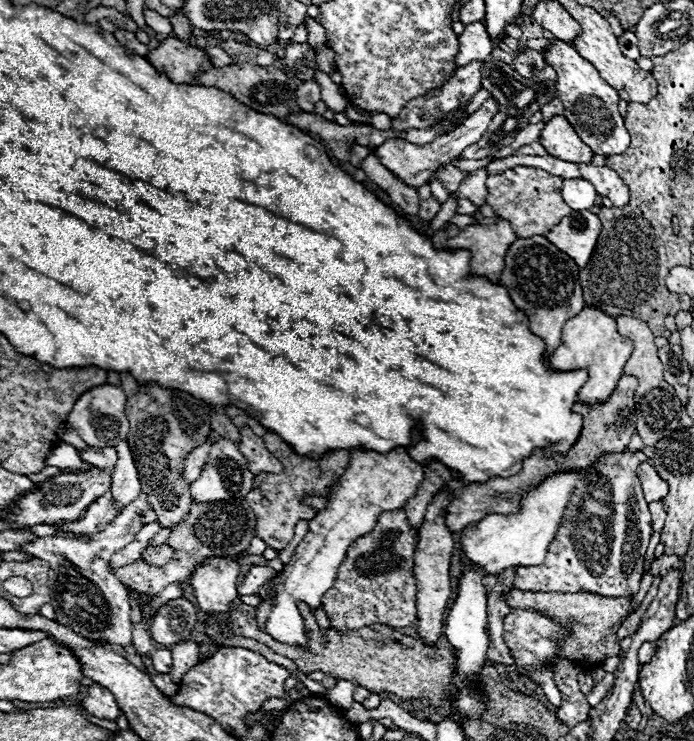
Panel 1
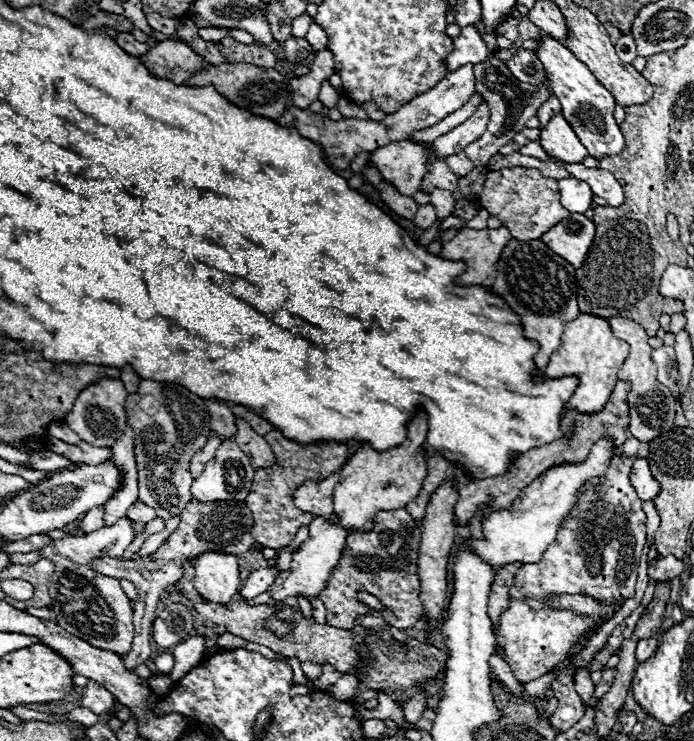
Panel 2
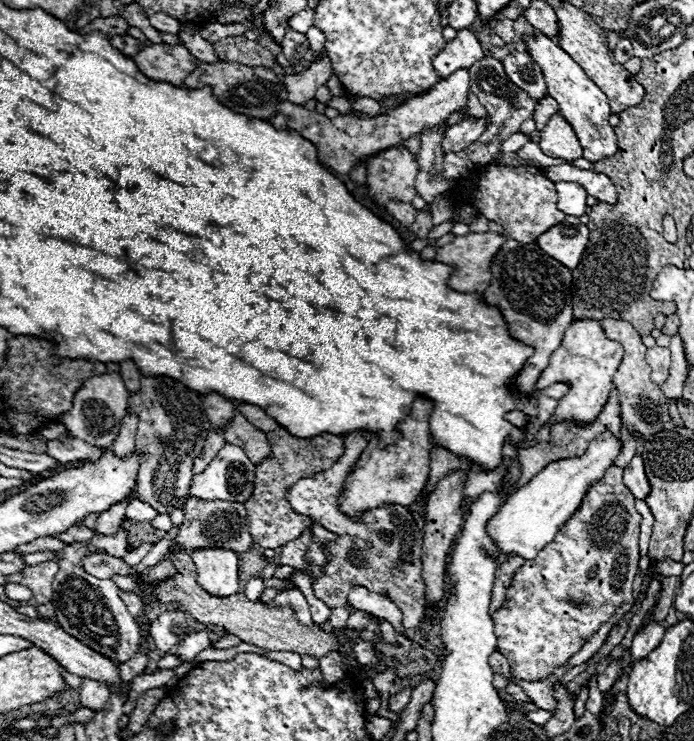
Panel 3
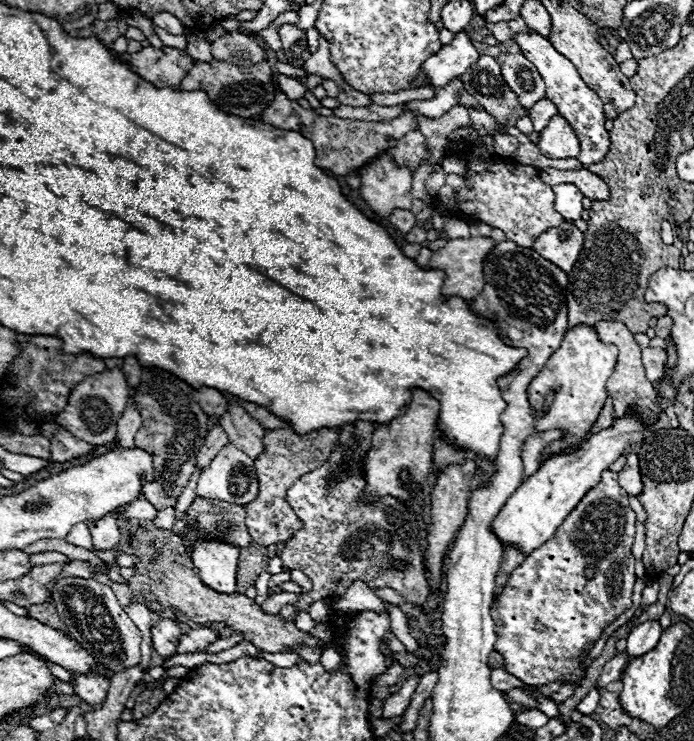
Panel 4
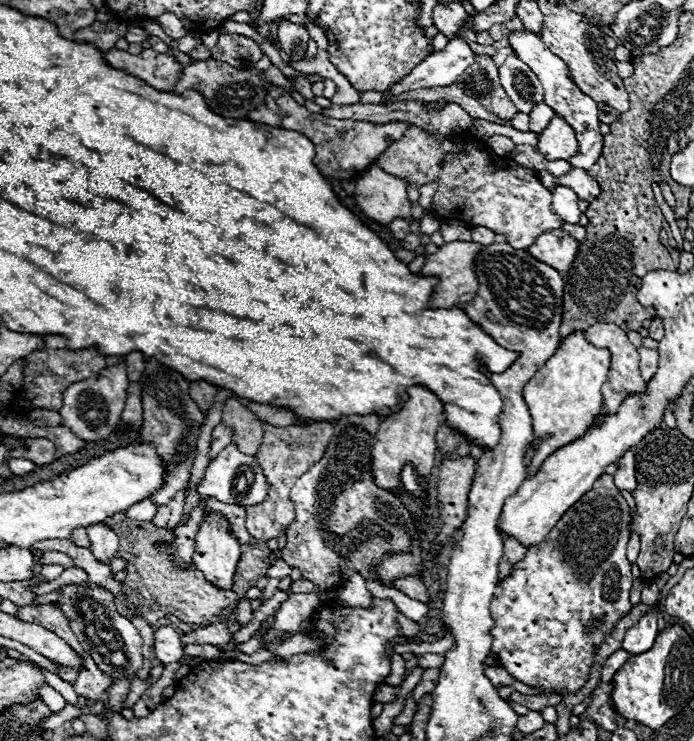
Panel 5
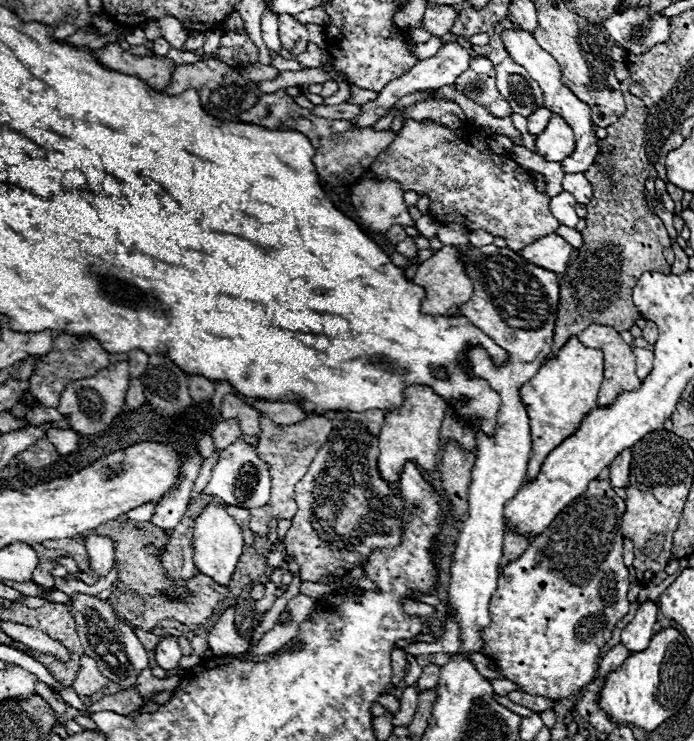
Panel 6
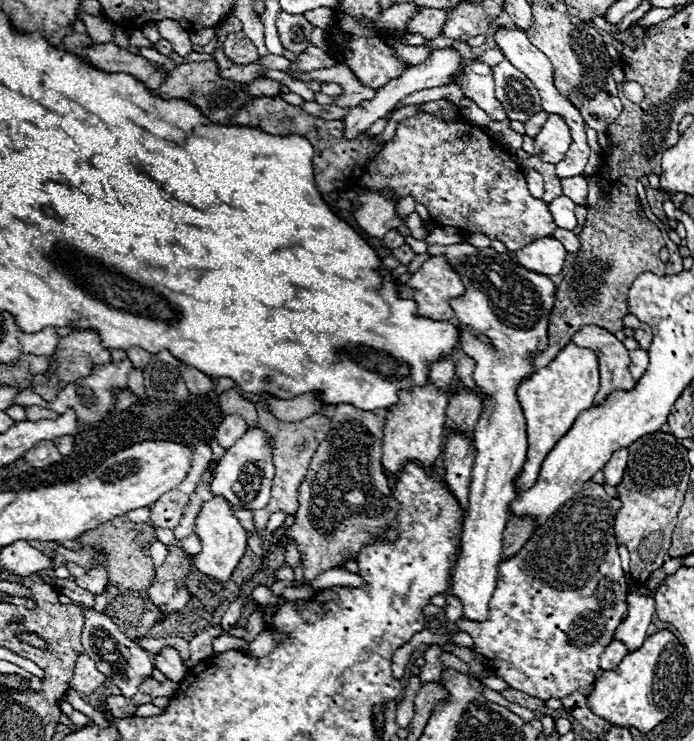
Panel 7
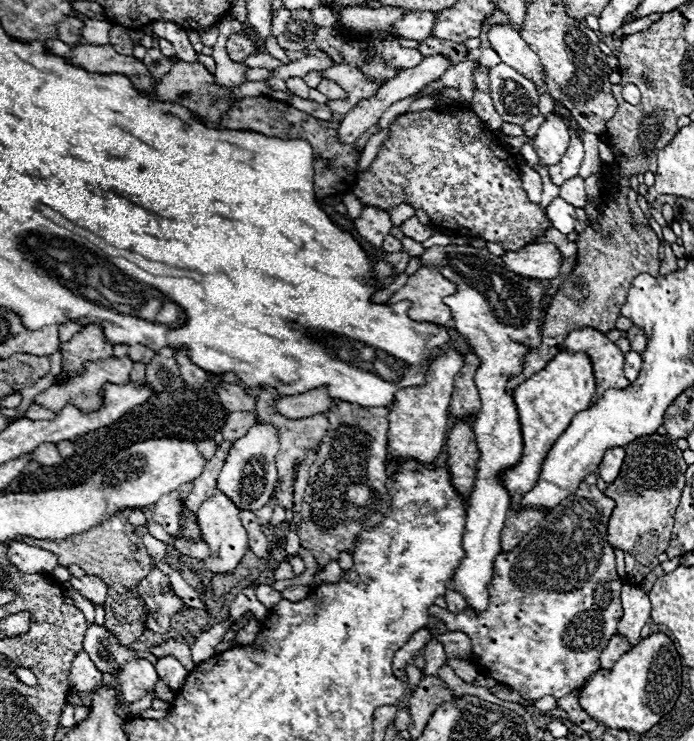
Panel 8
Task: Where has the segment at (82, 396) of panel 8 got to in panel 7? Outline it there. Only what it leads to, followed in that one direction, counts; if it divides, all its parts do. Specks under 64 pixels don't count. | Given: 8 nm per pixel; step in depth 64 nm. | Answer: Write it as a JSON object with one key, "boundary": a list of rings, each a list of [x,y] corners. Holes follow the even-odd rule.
{"boundary":[[[126,358],[126,360],[120,360],[120,362],[110,362],[110,364],[104,364],[104,366],[96,366],[96,368],[92,368],[92,374],[90,374],[90,376],[66,384],[66,386],[58,392],[56,400],[52,400],[52,402],[46,402],[42,396],[34,394],[32,390],[22,390],[22,392],[16,394],[14,404],[20,404],[20,406],[32,406],[32,404],[36,404],[36,406],[42,406],[42,408],[50,408],[50,410],[54,410],[54,412],[58,412],[58,414],[62,414],[64,410],[72,408],[72,410],[76,412],[78,420],[82,420],[82,422],[88,424],[88,426],[96,426],[96,424],[100,424],[100,422],[104,420],[104,416],[106,416],[108,410],[112,408],[114,398],[112,398],[110,390],[112,390],[112,388],[126,388],[130,368],[132,368],[132,362],[130,362],[128,358]]]}

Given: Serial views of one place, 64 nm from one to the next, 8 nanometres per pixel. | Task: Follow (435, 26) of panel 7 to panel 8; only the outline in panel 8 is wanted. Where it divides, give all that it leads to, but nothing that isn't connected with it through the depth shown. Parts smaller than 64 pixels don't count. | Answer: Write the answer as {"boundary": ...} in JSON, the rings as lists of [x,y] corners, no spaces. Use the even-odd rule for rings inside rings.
{"boundary":[[[406,12],[392,24],[390,34],[404,40],[426,40],[434,26],[434,12]]]}

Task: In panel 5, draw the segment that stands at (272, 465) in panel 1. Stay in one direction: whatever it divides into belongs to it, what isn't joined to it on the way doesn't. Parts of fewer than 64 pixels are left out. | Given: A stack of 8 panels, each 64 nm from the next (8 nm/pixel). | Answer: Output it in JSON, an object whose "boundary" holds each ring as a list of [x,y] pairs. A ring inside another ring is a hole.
{"boundary":[[[228,398],[222,410],[222,422],[234,428],[234,442],[246,454],[256,454],[262,442],[262,422],[260,418],[242,406],[238,400]]]}

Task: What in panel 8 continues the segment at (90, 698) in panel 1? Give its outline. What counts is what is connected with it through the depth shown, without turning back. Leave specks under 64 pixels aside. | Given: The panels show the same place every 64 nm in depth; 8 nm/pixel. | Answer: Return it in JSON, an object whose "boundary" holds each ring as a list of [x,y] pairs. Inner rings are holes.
{"boundary":[[[80,650],[78,656],[74,658],[68,674],[68,682],[74,692],[94,692],[100,686],[102,672],[94,666],[94,662],[84,650]]]}

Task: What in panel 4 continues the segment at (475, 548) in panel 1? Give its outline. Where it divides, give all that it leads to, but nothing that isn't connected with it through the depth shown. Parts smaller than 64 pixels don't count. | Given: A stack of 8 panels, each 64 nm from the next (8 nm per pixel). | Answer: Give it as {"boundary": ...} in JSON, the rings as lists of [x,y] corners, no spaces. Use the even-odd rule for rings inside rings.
{"boundary":[[[626,412],[622,418],[616,418],[610,428],[592,434],[578,450],[556,454],[546,460],[536,474],[526,478],[520,488],[506,500],[502,512],[494,518],[494,532],[502,538],[504,544],[516,544],[524,554],[530,554],[532,548],[542,546],[550,536],[554,536],[558,524],[576,508],[578,500],[598,484],[600,476],[612,462],[616,462],[624,450],[644,438],[646,426],[632,414]]]}

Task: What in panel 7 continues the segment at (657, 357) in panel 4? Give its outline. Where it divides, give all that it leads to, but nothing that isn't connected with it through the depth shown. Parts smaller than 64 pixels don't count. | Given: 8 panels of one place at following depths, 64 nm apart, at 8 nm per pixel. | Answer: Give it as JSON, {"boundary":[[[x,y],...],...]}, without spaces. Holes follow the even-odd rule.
{"boundary":[[[630,350],[630,374],[632,378],[640,380],[640,376],[648,368],[648,352],[646,350]]]}

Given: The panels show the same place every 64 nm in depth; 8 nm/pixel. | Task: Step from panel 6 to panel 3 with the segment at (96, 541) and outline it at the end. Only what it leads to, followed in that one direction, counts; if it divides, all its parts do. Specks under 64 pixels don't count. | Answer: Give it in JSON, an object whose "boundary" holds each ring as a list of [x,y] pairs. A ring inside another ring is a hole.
{"boundary":[[[124,500],[122,504],[116,504],[114,508],[108,508],[106,512],[102,512],[102,514],[98,516],[98,520],[96,520],[94,532],[96,532],[96,534],[102,534],[102,536],[112,536],[112,534],[116,534],[118,528],[120,528],[120,524],[122,524],[122,520],[124,520],[124,510],[126,510],[128,502],[130,502],[130,500]]]}

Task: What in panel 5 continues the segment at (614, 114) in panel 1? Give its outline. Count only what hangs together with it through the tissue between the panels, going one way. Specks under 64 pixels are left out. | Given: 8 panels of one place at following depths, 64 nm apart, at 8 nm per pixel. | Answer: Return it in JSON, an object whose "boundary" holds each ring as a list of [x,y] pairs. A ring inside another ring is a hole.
{"boundary":[[[510,32],[508,34],[508,42],[510,48],[514,50],[514,54],[526,62],[530,66],[530,70],[538,76],[542,88],[544,88],[544,102],[558,114],[562,116],[576,132],[578,136],[578,154],[572,156],[568,162],[572,164],[572,168],[582,168],[588,170],[590,166],[596,164],[600,152],[602,152],[602,142],[604,136],[600,134],[600,122],[598,122],[598,106],[594,100],[588,100],[588,96],[584,96],[582,92],[578,92],[576,84],[570,80],[568,76],[568,68],[562,60],[558,60],[558,56],[554,56],[540,40],[538,34],[534,32]]]}

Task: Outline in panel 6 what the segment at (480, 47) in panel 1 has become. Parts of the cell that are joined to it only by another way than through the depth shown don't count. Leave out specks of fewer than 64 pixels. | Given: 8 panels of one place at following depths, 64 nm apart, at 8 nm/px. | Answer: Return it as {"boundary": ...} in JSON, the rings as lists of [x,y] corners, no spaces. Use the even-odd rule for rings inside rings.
{"boundary":[[[456,42],[444,44],[432,58],[426,58],[426,60],[416,62],[416,64],[410,68],[410,72],[406,72],[404,76],[400,76],[400,78],[392,80],[390,84],[386,84],[386,88],[378,92],[378,98],[362,104],[362,106],[360,106],[360,114],[358,114],[356,118],[352,118],[350,122],[352,122],[356,128],[368,128],[368,126],[372,126],[378,118],[382,118],[382,116],[386,114],[386,110],[390,110],[402,96],[412,94],[412,92],[418,92],[418,90],[432,90],[432,88],[442,88],[442,86],[454,84],[456,78],[468,68],[468,64],[470,64],[470,56],[468,56],[468,52],[466,52],[462,46],[458,46]]]}

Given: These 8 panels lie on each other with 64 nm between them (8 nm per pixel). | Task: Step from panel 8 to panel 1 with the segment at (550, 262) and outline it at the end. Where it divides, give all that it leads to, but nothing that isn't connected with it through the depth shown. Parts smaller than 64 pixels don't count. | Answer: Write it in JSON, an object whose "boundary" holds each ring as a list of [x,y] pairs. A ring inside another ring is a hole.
{"boundary":[[[590,210],[572,212],[558,226],[554,226],[552,232],[546,234],[546,238],[558,250],[568,254],[580,268],[584,268],[588,264],[588,258],[592,256],[600,228],[602,224],[598,216]]]}

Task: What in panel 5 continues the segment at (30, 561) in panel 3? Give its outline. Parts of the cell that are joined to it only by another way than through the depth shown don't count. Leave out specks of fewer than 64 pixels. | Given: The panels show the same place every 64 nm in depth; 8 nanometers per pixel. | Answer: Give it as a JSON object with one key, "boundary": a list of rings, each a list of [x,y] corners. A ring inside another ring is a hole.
{"boundary":[[[46,552],[46,554],[42,556],[42,562],[44,562],[44,564],[60,564],[60,566],[64,566],[64,568],[72,568],[72,566],[74,566],[72,558],[68,558],[68,556],[62,554],[62,552]]]}

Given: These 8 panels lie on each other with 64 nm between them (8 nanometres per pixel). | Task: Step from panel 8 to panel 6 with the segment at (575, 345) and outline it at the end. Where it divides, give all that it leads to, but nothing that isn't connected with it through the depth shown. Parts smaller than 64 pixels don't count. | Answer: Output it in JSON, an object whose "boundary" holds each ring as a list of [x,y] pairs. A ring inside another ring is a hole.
{"boundary":[[[590,324],[578,334],[584,346],[602,350],[604,354],[604,382],[598,392],[598,404],[608,406],[620,392],[638,390],[642,380],[636,376],[636,364],[632,346],[626,344],[620,334],[610,326]]]}

